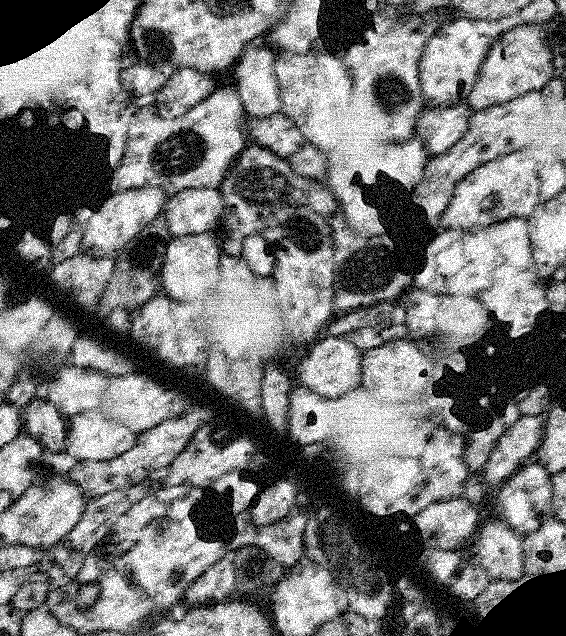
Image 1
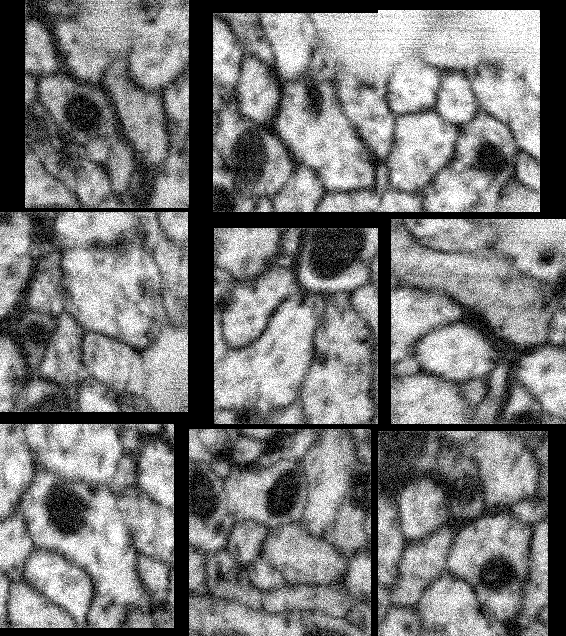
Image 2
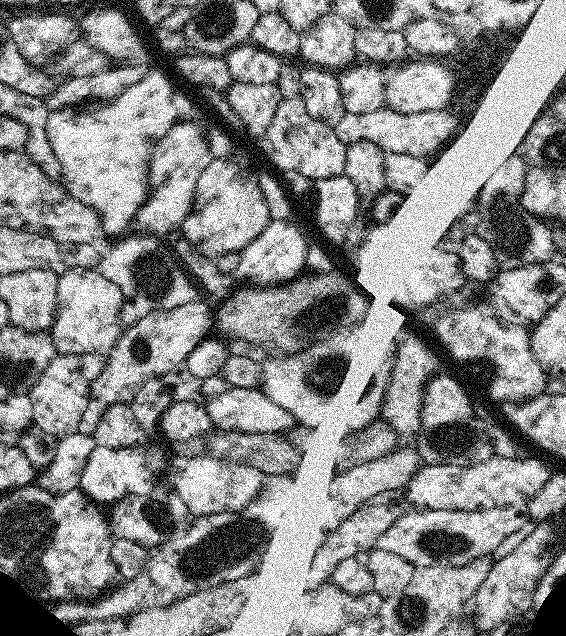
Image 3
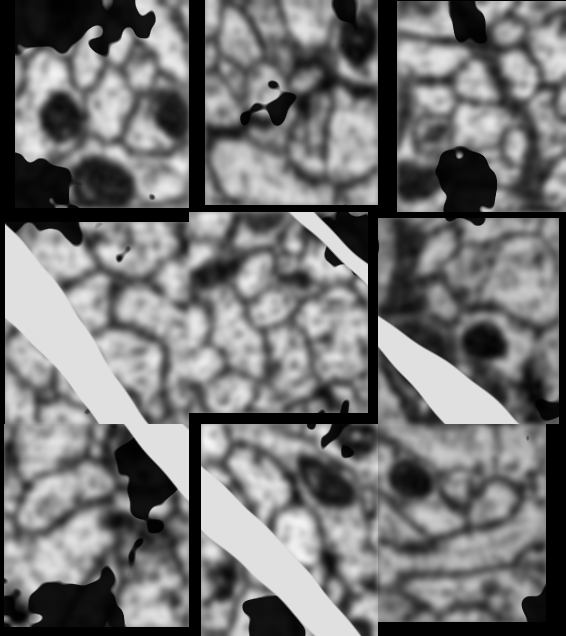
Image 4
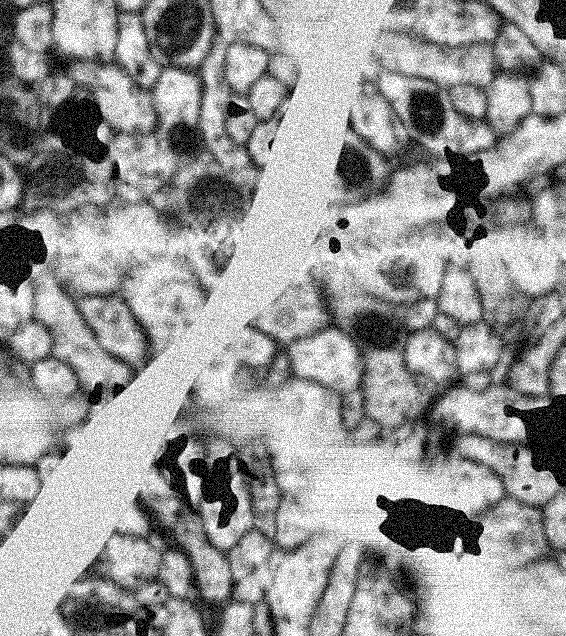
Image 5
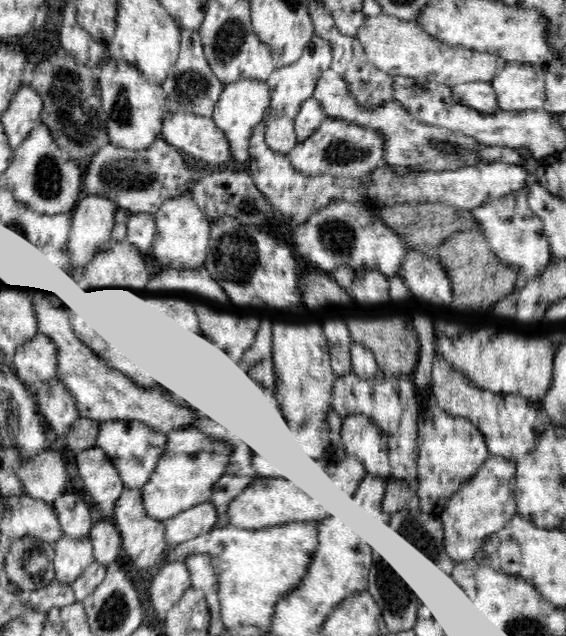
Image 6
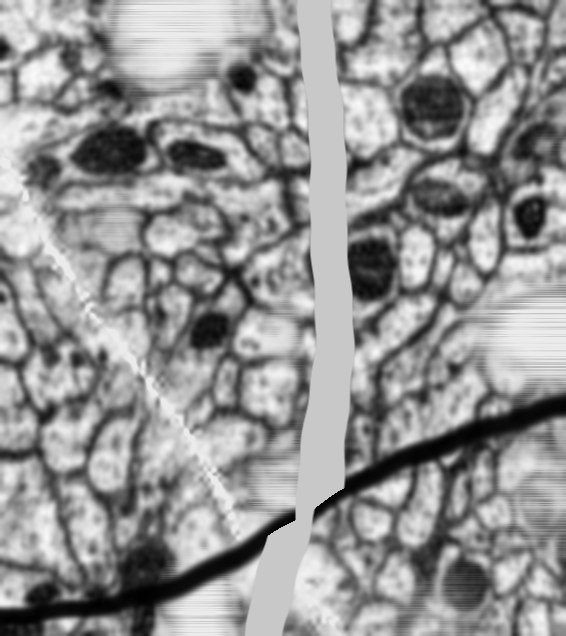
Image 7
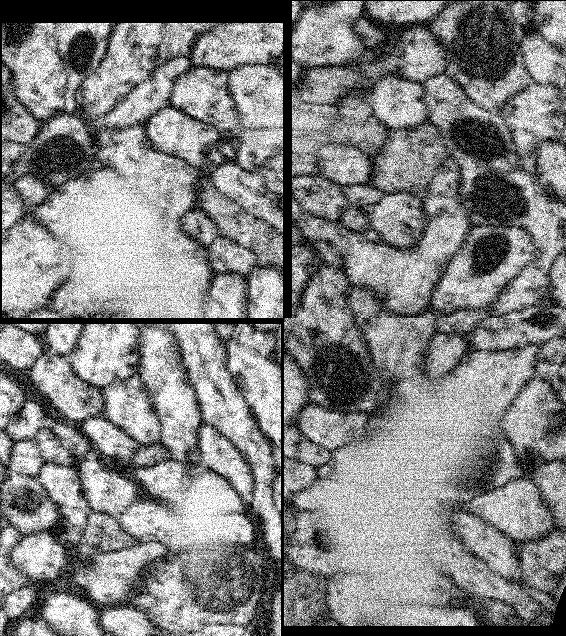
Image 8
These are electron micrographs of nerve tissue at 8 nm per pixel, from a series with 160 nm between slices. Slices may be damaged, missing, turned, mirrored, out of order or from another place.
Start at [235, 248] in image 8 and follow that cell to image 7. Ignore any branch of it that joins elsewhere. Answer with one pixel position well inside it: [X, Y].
[223, 391]

